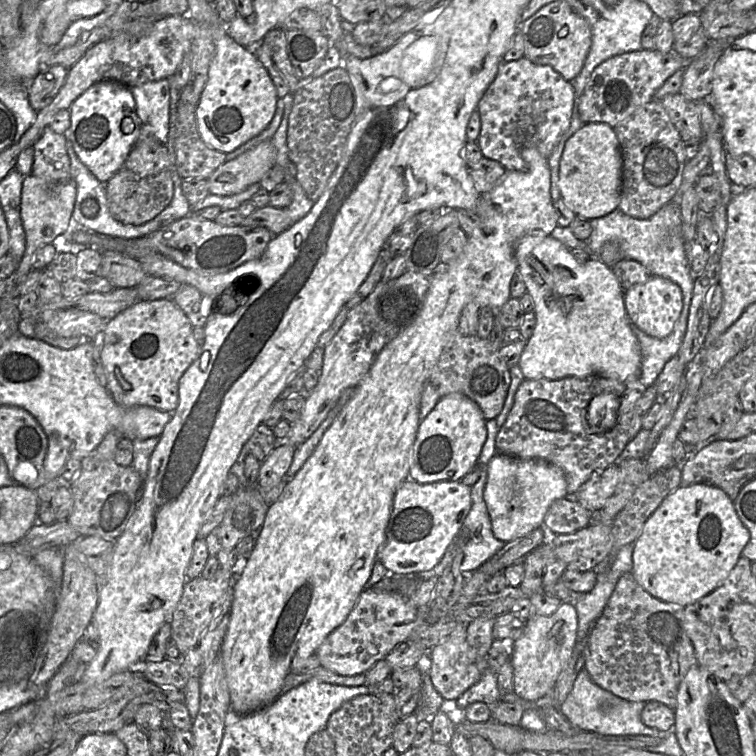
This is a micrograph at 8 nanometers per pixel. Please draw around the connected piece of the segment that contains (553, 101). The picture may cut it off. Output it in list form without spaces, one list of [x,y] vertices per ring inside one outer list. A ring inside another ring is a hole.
[[[525,56],[515,61],[502,61],[495,79],[477,106],[481,130],[476,142],[484,157],[499,162],[507,171],[526,172],[528,167],[520,155],[521,149],[533,146],[548,159],[570,126],[573,107],[574,89],[571,82],[551,66],[535,64]]]

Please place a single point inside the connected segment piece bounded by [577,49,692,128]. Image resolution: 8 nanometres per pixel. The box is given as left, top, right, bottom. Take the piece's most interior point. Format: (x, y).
(617, 87)

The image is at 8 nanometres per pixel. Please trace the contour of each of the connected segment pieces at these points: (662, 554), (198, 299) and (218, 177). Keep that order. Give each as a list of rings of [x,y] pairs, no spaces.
[[[707,483],[681,485],[646,520],[635,541],[632,574],[652,596],[685,607],[723,583],[749,539],[748,529],[723,490]]]
[[[183,284],[172,299],[183,310],[193,327],[204,327],[213,311],[213,300],[209,297],[204,297],[192,285]]]
[[[272,139],[259,143],[233,160],[221,164],[207,179],[210,194],[230,196],[238,194],[254,183],[276,163],[276,149]]]

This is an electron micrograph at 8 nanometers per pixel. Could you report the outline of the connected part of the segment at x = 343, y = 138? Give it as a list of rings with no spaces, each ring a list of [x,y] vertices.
[[[344,66],[317,78],[310,76],[300,80],[299,89],[293,94],[287,145],[289,159],[296,167],[296,179],[313,202],[323,194],[338,166],[355,117],[356,91]]]

